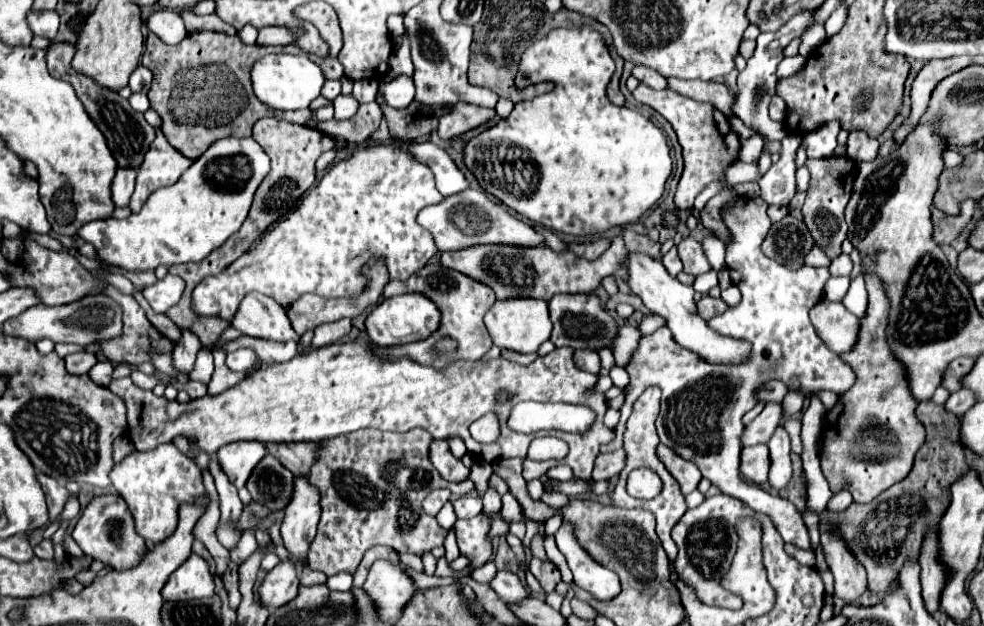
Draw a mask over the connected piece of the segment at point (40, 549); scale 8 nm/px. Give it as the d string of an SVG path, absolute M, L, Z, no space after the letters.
M44 539L40 544L34 547L35 555L40 559L53 559L54 546L51 539Z

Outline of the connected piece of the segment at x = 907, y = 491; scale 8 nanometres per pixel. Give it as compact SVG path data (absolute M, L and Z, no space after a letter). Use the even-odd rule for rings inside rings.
M921 401L915 413L927 429L927 441L917 451L911 473L897 485L877 495L871 503L851 503L849 509L841 513L841 531L845 541L849 541L855 557L859 557L859 561L865 565L869 589L875 593L885 591L889 583L897 579L897 569L901 569L905 563L905 557L919 555L925 529L929 525L937 525L949 507L951 483L967 471L965 449L957 443L961 419L947 413L943 405L935 405L933 401Z

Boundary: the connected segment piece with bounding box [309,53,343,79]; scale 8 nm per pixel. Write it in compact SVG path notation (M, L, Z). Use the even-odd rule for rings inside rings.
M329 53L329 57L317 57L317 55L309 55L313 57L313 61L321 67L321 71L325 71L327 79L339 79L343 75L343 67L337 61L337 57L333 57L333 53Z

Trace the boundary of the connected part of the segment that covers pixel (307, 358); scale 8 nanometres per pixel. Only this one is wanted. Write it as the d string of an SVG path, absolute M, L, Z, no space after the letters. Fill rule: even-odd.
M353 339L347 343L311 349L309 353L293 357L293 361L287 361L285 365L261 367L257 373L245 377L233 389L227 389L217 397L205 395L189 403L167 401L151 391L137 389L129 377L111 381L109 389L127 405L127 435L139 451L153 449L159 443L169 443L177 435L193 437L201 451L213 455L223 445L233 441L321 441L367 427L395 433L421 427L435 439L463 439L467 451L479 461L493 463L497 459L519 457L523 459L523 477L525 481L531 481L545 475L549 467L561 463L569 465L575 477L591 477L599 447L615 439L615 431L603 425L603 415L607 411L605 395L593 391L597 375L583 373L573 365L573 349L555 349L545 357L535 359L531 365L519 365L497 357L489 361L453 361L443 369L421 365L411 357L395 359L377 355L377 349L379 345L375 345L371 339ZM501 393L505 393L507 399L499 401ZM521 401L589 405L597 413L597 421L585 435L560 430L556 430L556 433L543 430L532 435L513 433L507 427L507 417L513 405ZM489 411L497 413L501 423L501 437L491 447L477 443L469 433L469 425ZM546 435L563 439L569 445L567 457L561 461L529 461L529 443Z

